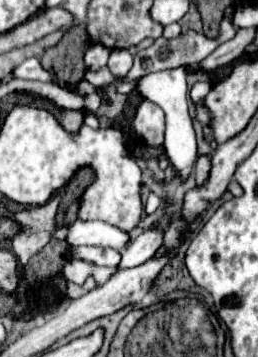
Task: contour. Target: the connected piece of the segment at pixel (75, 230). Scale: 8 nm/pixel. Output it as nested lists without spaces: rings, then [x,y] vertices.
[[[77,219],[71,227],[57,227],[53,231],[55,239],[65,239],[69,245],[89,245],[89,247],[111,247],[123,251],[129,243],[129,233],[119,231],[119,227],[103,221],[81,221]]]

